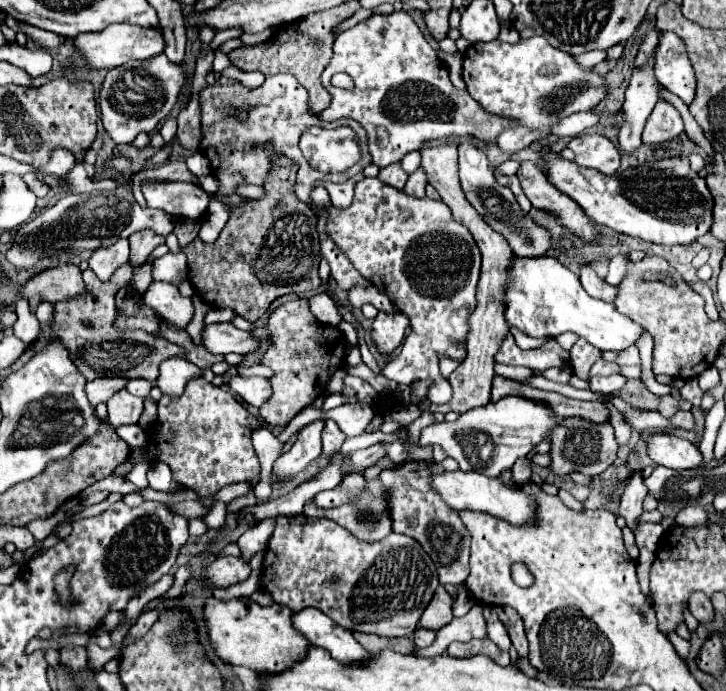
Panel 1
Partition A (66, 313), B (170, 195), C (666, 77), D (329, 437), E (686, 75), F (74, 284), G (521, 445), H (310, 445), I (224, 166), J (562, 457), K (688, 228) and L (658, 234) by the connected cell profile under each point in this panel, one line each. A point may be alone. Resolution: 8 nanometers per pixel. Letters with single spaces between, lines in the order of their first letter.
A
B
C E
D
F
G
H
I
J
K L

